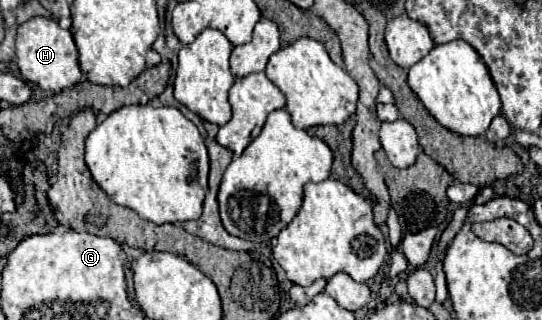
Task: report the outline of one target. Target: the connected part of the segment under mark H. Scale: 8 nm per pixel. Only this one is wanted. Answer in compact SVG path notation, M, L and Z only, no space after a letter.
M33 17L17 29L17 65L23 79L35 83L43 91L59 93L79 83L81 67L79 53L71 31L65 31L49 17Z

